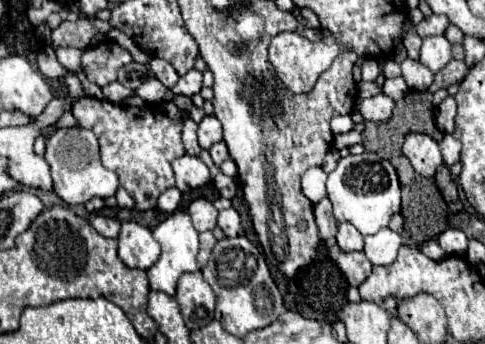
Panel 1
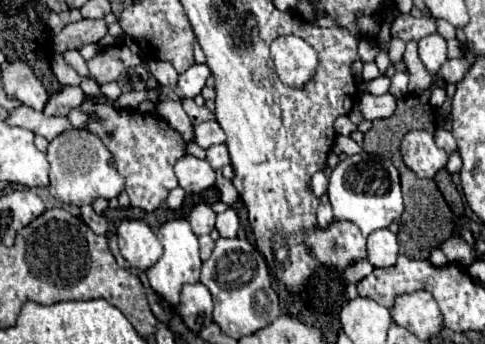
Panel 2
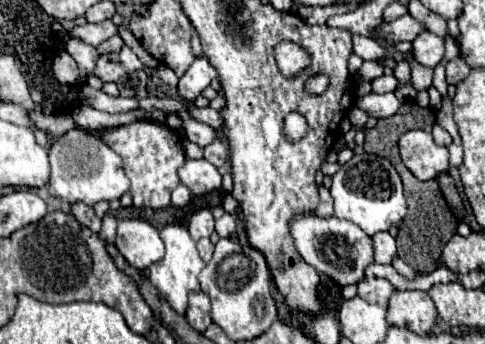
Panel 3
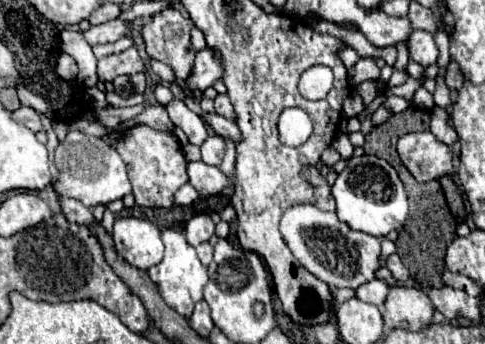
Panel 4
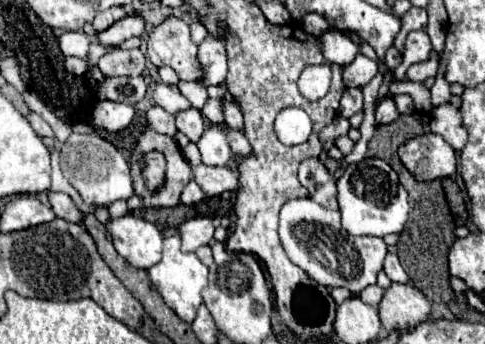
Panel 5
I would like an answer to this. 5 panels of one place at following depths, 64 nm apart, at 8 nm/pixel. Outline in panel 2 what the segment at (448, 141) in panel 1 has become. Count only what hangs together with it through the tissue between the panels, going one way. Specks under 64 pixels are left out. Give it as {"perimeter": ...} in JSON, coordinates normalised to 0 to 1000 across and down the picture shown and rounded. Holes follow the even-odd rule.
{"perimeter":[[[899,372],[899,419],[903,419],[907,430],[915,430],[924,448],[928,448],[932,436],[940,436],[940,401],[932,395],[932,384],[924,384],[924,378],[915,378],[915,372]]]}

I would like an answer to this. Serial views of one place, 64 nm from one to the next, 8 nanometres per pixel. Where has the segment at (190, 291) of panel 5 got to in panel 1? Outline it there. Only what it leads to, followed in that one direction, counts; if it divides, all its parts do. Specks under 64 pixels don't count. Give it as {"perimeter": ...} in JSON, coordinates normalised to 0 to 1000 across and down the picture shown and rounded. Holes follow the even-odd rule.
{"perimeter":[[[363,616],[355,628],[346,628],[338,645],[330,645],[318,663],[318,692],[330,703],[334,715],[334,738],[326,750],[326,762],[301,791],[305,814],[309,814],[309,837],[313,843],[330,843],[346,860],[363,855],[363,826],[371,814],[371,802],[379,791],[408,791],[408,767],[404,767],[404,744],[408,744],[408,674],[400,669],[392,628],[384,616]]]}

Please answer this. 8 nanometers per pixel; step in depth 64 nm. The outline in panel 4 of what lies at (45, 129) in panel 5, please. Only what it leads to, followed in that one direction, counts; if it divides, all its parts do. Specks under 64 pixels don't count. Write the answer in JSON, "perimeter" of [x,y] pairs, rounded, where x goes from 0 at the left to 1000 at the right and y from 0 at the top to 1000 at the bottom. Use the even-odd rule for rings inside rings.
{"perimeter":[[[45,308],[41,320],[33,320],[33,326],[25,326],[25,331],[29,331],[33,349],[41,349],[41,355],[45,355],[49,366],[58,366],[66,384],[91,384],[91,360],[87,360],[78,326],[70,326],[66,314]]]}

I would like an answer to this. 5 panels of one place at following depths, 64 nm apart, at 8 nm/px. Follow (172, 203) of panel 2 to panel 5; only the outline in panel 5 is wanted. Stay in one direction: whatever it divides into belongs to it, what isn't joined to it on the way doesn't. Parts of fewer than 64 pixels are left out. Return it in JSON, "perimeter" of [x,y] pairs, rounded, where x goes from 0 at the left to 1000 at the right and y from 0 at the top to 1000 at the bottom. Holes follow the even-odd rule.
{"perimeter":[[[392,523],[388,541],[379,547],[375,570],[371,570],[371,587],[375,587],[375,593],[404,593],[404,587],[412,587],[412,581],[421,581],[421,576],[425,576],[425,558],[421,558],[400,523]]]}

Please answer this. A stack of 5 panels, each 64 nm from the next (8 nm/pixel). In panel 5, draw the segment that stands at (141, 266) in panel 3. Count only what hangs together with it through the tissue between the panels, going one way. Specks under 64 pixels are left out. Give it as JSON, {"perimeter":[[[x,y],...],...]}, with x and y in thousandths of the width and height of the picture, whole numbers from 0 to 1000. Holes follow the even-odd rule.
{"perimeter":[[[260,622],[247,634],[231,634],[223,669],[231,680],[239,733],[276,779],[305,785],[330,756],[334,680],[313,645]]]}

